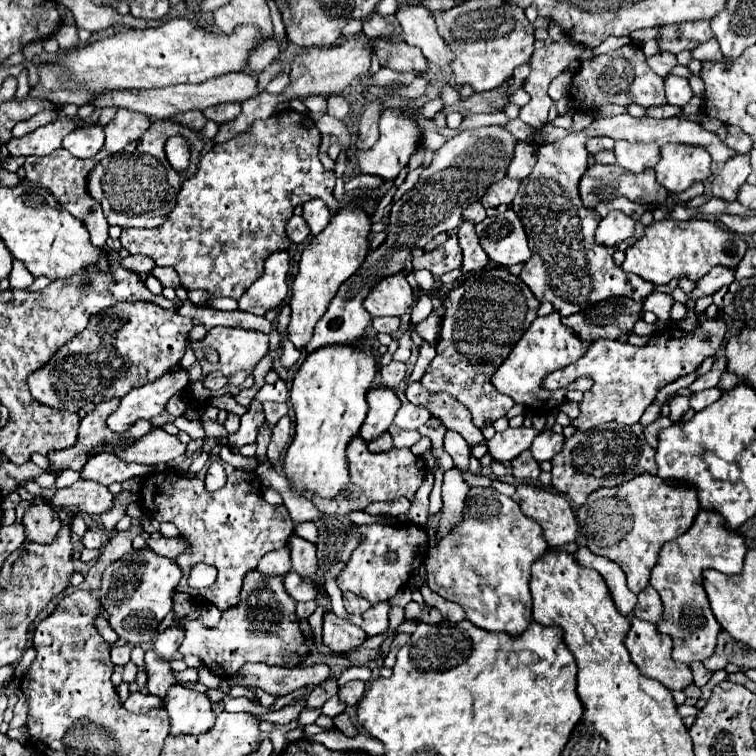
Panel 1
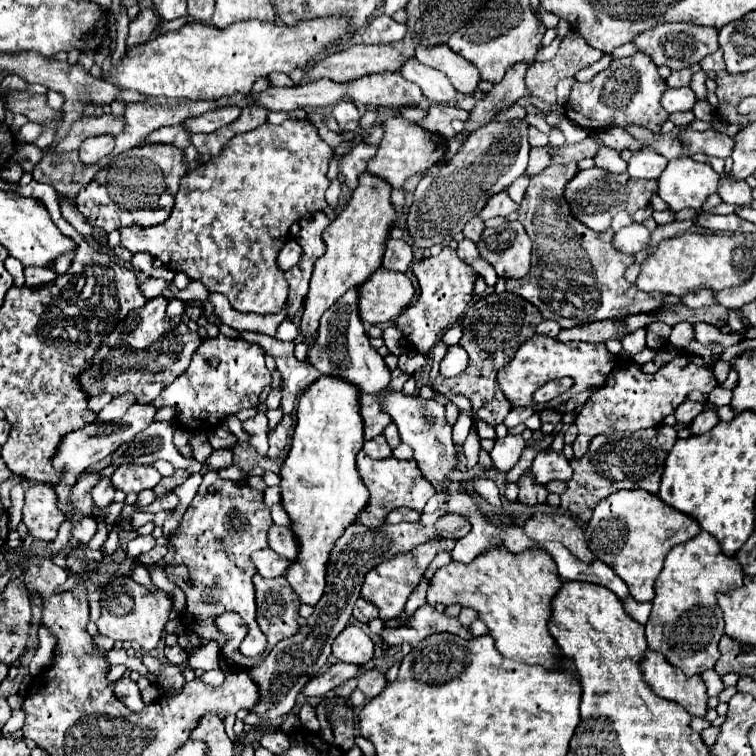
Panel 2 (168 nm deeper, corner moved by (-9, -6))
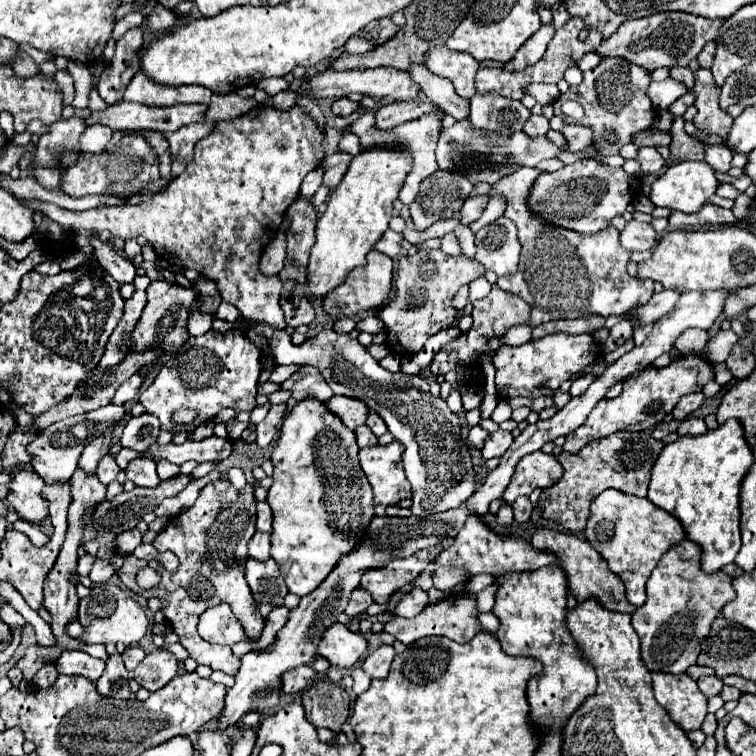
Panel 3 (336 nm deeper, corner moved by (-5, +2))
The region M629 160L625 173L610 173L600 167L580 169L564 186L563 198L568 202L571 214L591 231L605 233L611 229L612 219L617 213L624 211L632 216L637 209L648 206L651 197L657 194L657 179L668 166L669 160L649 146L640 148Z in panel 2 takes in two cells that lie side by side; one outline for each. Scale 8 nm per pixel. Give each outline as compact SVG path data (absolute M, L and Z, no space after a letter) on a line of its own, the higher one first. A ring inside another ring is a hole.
M645 146L636 151L627 163L627 172L636 179L657 180L663 173L669 160L652 147Z
M592 167L578 170L575 177L564 186L563 198L579 223L595 233L605 233L611 229L612 219L617 213L624 211L632 216L637 209L648 206L654 194L657 194L657 180L636 179L630 177L628 172L615 174Z

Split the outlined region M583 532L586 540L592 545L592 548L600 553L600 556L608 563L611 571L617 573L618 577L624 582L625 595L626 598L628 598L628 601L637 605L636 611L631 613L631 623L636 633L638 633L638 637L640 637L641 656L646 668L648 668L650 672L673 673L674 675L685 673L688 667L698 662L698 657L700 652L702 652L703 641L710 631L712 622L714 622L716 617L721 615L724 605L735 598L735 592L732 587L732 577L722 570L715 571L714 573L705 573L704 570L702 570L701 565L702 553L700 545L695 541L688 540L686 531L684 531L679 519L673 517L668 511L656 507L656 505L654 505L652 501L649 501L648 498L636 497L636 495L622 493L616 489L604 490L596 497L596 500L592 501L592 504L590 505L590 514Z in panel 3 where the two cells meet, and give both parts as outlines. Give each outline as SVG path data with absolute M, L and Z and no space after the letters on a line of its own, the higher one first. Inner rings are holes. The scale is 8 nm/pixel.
M606 489L592 501L583 532L592 548L606 560L611 571L622 579L626 598L637 607L646 602L646 583L660 558L686 538L681 522L668 511L656 507L648 498L616 489Z
M688 537L676 543L658 561L646 583L646 602L631 613L631 623L641 641L641 656L650 672L681 675L698 662L711 624L726 603L735 598L732 577L722 570L705 573L697 542Z

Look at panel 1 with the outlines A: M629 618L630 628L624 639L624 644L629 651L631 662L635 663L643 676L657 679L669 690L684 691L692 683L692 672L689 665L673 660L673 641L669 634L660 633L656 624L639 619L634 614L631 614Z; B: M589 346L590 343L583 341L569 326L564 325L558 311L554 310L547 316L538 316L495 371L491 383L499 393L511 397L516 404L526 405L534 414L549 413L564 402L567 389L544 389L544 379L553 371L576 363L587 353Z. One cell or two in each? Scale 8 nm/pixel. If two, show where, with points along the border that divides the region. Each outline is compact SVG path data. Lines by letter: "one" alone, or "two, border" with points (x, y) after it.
A: one
B: one

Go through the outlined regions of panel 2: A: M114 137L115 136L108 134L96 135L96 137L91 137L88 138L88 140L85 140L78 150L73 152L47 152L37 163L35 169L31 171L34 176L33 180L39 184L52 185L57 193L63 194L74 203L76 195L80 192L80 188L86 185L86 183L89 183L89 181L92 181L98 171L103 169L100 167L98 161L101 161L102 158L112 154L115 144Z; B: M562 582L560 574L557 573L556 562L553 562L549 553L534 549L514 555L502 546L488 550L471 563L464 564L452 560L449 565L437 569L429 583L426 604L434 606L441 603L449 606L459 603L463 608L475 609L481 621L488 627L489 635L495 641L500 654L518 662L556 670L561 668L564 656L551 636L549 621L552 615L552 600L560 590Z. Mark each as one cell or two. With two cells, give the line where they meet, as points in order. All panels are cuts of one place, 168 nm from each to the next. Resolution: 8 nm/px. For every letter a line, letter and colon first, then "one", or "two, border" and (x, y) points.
A: two, border (77, 150), (78, 157), (86, 164), (97, 163)
B: one

